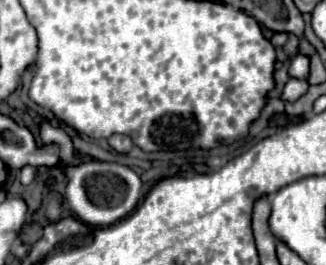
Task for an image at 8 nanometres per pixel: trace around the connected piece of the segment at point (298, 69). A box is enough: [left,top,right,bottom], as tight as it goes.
[290,54,310,80]

